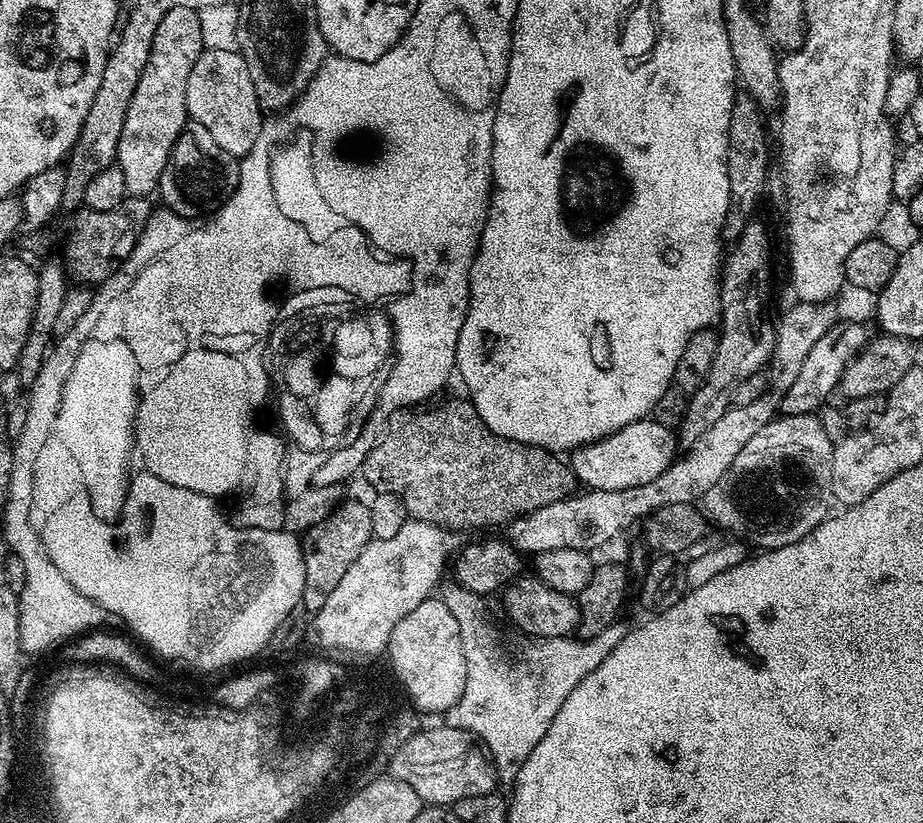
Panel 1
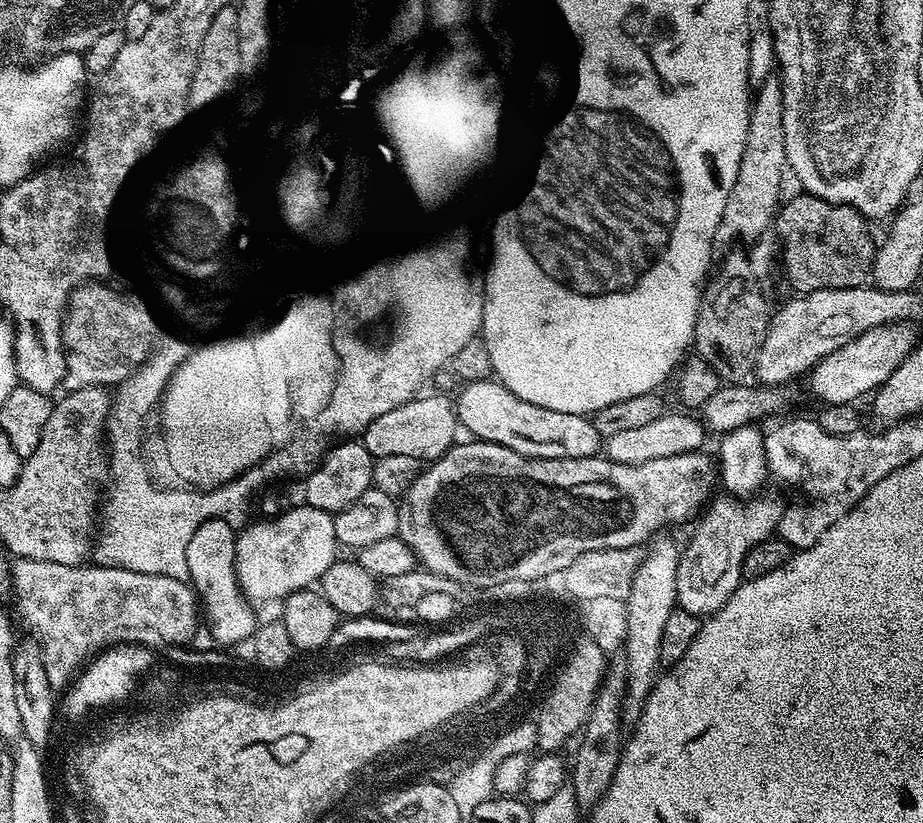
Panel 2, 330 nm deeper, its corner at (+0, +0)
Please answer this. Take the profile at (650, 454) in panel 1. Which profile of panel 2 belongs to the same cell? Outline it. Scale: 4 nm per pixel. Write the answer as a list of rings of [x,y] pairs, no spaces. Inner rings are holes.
[[[499,382],[469,383],[458,400],[458,417],[463,431],[473,432],[477,441],[501,444],[533,460],[577,460],[597,455],[602,448],[602,437],[587,415],[579,416],[558,410],[546,410],[518,398],[509,388]]]

